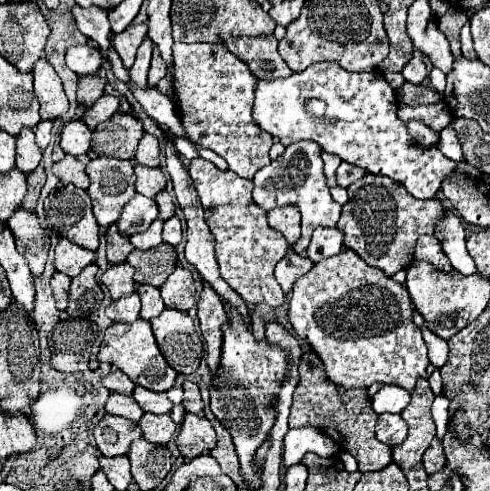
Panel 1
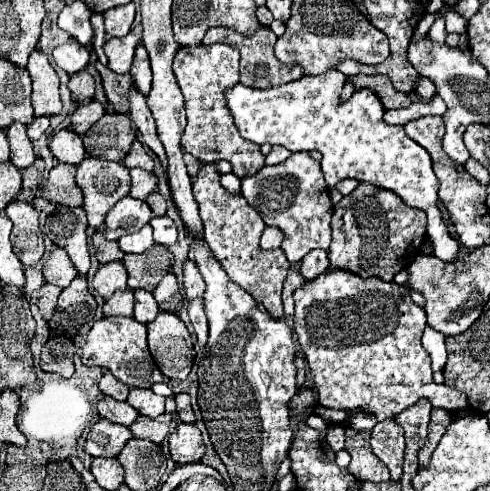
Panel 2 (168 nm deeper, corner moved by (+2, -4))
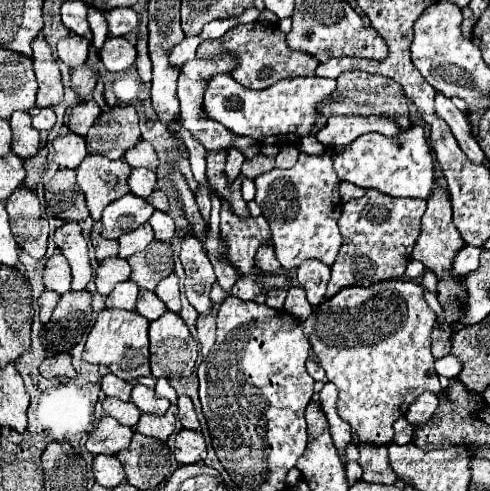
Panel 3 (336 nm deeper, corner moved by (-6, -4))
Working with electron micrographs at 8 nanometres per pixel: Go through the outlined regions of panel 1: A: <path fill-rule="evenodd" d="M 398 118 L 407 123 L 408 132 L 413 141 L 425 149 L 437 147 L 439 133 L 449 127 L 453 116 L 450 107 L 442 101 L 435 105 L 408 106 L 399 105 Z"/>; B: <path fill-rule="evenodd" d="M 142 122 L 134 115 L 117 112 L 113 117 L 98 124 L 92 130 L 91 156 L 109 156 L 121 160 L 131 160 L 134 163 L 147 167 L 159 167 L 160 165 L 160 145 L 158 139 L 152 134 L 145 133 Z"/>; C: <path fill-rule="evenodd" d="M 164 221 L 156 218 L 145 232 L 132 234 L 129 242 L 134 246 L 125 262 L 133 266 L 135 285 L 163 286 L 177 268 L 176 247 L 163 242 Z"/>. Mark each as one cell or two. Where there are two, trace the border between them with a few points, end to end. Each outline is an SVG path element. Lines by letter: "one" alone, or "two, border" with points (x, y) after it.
A: two, border (406, 122), (411, 120), (421, 121), (438, 133)
B: two, border (145, 133), (139, 138), (133, 160)
C: two, border (162, 240), (157, 245), (147, 249), (135, 249)

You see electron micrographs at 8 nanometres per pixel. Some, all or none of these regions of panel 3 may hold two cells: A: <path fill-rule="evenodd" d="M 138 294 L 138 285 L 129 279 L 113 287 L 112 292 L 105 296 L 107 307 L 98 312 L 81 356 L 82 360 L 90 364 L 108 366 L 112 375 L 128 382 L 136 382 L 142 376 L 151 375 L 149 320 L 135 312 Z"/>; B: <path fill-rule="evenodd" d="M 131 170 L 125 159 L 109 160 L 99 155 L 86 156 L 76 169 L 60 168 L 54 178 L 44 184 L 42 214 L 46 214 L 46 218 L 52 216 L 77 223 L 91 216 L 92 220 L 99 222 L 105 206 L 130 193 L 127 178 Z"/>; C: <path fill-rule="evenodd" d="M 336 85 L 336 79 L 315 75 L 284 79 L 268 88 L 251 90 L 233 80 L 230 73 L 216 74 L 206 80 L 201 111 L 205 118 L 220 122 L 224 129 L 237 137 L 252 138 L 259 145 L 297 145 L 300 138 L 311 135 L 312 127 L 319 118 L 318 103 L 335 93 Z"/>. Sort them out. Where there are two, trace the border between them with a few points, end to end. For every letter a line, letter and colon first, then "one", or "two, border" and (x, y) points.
A: two, border (106, 307), (118, 307), (134, 311)
B: two, border (75, 169), (76, 182), (83, 194), (90, 215)
C: one

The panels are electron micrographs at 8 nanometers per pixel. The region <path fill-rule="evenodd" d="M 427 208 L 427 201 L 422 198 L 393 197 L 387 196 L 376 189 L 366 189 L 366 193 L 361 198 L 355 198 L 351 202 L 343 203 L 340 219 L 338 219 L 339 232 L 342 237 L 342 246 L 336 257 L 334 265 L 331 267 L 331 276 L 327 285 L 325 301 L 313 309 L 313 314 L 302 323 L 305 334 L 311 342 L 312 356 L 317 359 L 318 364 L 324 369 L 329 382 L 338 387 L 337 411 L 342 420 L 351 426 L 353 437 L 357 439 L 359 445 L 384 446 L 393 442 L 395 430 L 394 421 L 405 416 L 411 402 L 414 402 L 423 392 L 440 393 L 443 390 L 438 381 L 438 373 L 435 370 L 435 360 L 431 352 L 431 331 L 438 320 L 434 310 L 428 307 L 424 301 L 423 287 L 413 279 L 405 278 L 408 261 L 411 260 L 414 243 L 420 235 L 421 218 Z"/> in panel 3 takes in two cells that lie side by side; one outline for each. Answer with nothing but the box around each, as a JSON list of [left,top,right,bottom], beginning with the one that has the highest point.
[[325,189,427,299],[302,279,443,446]]

